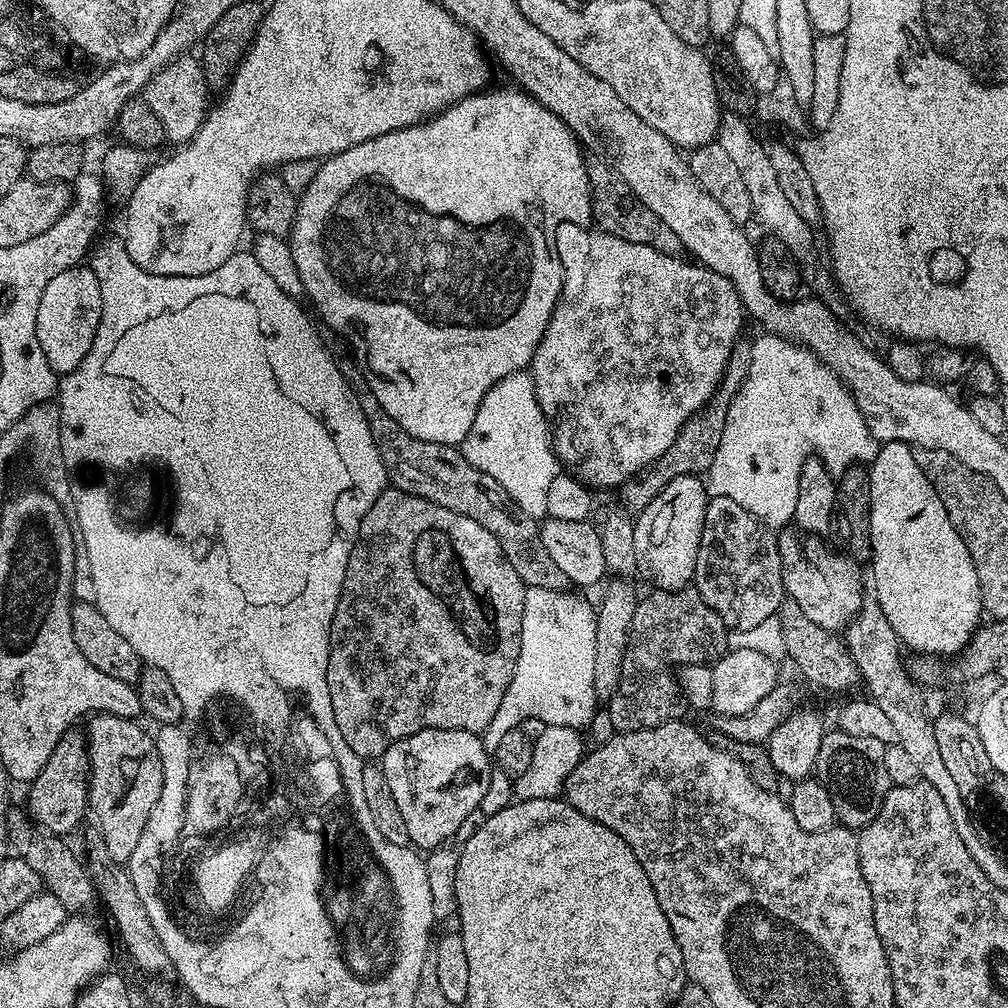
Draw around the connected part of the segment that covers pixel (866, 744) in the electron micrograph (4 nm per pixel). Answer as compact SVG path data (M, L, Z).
M839 730L825 731L814 776L830 794L837 821L843 827L853 830L865 828L878 814L890 787L886 774L885 747L885 744L878 742L878 738L858 738L855 734Z

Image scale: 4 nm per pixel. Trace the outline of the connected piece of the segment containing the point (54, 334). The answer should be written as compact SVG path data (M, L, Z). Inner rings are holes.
M79 264L70 270L64 270L47 283L38 306L36 333L47 361L56 373L68 375L81 364L82 358L93 345L101 314L101 283L89 265Z

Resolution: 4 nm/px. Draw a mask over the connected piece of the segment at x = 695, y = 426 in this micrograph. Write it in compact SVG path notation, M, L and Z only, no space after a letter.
M742 338L736 342L732 347L731 356L728 359L724 376L720 379L720 387L717 388L716 395L686 421L678 438L670 442L670 450L666 450L662 458L654 461L639 476L634 476L625 484L620 485L618 489L619 507L623 511L629 514L639 514L642 510L646 510L646 506L650 506L650 502L654 502L654 498L658 498L658 494L667 484L674 482L674 478L700 476L707 473L708 467L714 462L714 454L718 454L718 445L722 443L722 430L726 430L726 414L730 410L730 402L738 394L748 373L751 349L752 345L747 339Z

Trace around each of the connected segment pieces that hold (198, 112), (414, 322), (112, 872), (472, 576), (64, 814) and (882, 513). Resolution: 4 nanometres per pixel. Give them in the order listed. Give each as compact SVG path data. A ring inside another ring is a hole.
M192 54L179 56L170 62L162 71L155 72L142 93L142 99L148 103L150 110L158 114L158 122L162 122L164 139L170 145L183 146L193 140L202 126L204 117L210 107L210 89L204 79L204 65Z
M512 87L513 89L494 88L467 95L460 103L453 104L445 112L433 116L430 120L425 120L422 124L387 132L378 138L370 138L366 142L350 146L346 150L342 150L337 156L327 157L321 163L318 174L314 174L314 182L310 182L310 186L306 186L306 190L299 193L296 217L292 223L290 243L294 262L298 265L298 274L302 274L304 296L316 303L317 313L315 312L315 315L317 317L320 315L338 335L345 336L352 343L352 348L356 351L356 360L360 363L357 364L359 371L364 373L368 390L374 394L374 398L378 398L378 406L382 406L382 410L386 410L386 414L390 414L390 418L394 418L394 422L398 422L398 426L402 426L402 430L406 430L406 434L410 434L414 438L422 438L422 442L438 442L453 446L463 445L465 438L470 434L470 426L474 426L474 414L478 414L478 406L482 406L482 398L486 398L489 390L498 382L502 382L502 378L515 372L523 372L531 365L534 350L538 350L538 342L542 342L542 338L546 334L546 326L554 314L556 303L560 300L560 291L564 285L564 271L560 255L556 253L554 237L561 226L584 226L592 220L592 187L588 181L588 164L586 159L584 160L584 152L580 149L581 141L576 133L568 127L566 122L562 122L562 118L558 118L558 114L554 114L549 108L539 104L527 92L517 90L515 87Z
M92 834L88 840L87 863L90 865L92 882L96 886L99 899L108 903L108 910L116 922L116 932L128 951L128 956L140 968L148 972L168 972L170 965L166 950L162 950L162 942L158 942L158 934L154 934L154 926L150 926L150 918L146 918L146 910L138 898L138 890L134 890L134 882L128 877L123 867L113 866L108 859L108 851L99 835Z
M385 488L374 506L366 510L366 518L362 518L360 534L352 548L350 562L346 562L346 578L340 582L338 610L332 612L326 682L330 686L330 706L334 710L338 730L342 738L346 738L346 746L350 746L350 750L354 750L354 754L361 758L380 758L391 744L403 736L418 734L427 728L482 734L486 726L494 722L494 714L498 714L498 706L502 706L502 694L506 694L506 686L510 686L518 666L522 610L526 606L527 593L528 588L522 578L518 578L518 570L510 566L498 538L494 538L486 526L478 526L474 518L454 514L454 510L446 510L446 506L438 506L426 498L403 492L400 488Z
M69 730L62 734L58 746L54 746L54 754L50 754L50 759L46 761L46 766L30 782L32 788L28 792L27 815L33 824L39 826L43 831L51 832L52 835L61 838L67 837L67 832L72 832L84 820L84 812L89 811L88 806L88 775L90 774L90 762L88 761L88 742L83 731Z
M897 440L883 442L870 462L870 538L870 584L876 587L874 599L882 614L886 614L886 622L890 622L901 645L905 649L913 648L911 651L916 654L943 658L955 657L966 645L973 643L984 612L978 570L974 570L970 550L966 550L966 542L958 534L954 522L950 522L942 498L938 498L926 474L922 474L913 445Z

